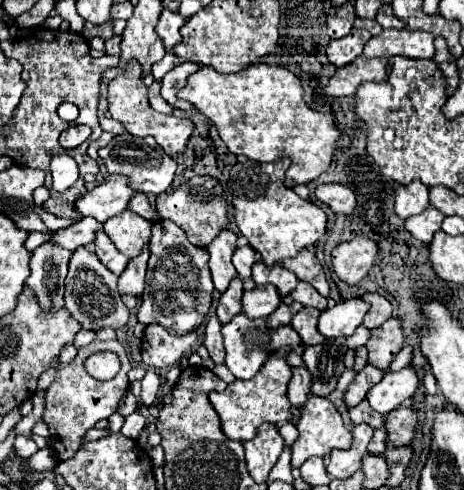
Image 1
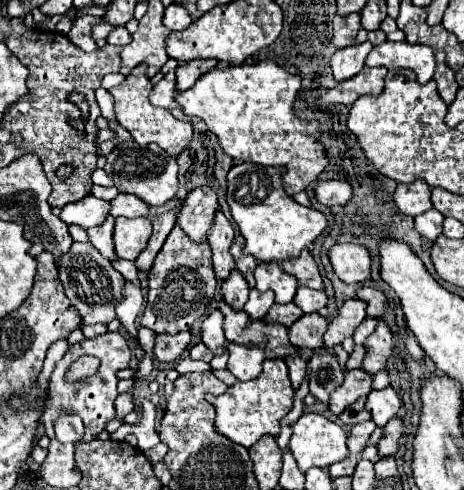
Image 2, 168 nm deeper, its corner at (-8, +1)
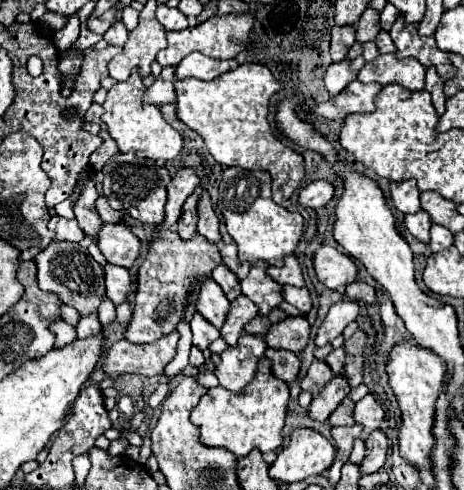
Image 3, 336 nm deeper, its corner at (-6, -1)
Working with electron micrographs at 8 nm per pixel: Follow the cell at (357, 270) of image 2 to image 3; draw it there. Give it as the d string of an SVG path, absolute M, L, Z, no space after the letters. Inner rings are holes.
M320 246L314 254L314 268L318 280L330 290L340 290L350 282L356 282L358 268L348 254L342 254L336 248Z

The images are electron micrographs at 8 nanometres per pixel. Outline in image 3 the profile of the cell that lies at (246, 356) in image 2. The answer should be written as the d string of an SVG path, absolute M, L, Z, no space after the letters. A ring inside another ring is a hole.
M244 334L236 346L224 350L220 354L220 364L214 370L220 386L238 392L250 384L258 370L258 360L264 356L264 350L264 338L252 334Z

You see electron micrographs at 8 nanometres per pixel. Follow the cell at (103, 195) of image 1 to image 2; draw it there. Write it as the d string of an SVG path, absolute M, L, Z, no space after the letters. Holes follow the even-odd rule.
M92 194L84 196L82 200L74 202L74 204L68 204L66 208L60 210L60 220L66 222L68 226L74 224L74 226L80 226L80 228L92 228L96 224L102 224L104 216L108 216L108 204L110 202L104 202L104 200L98 200L94 198Z

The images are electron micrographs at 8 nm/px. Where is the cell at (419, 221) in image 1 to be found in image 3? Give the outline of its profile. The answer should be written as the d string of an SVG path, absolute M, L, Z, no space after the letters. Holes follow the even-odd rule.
M420 210L416 214L408 214L404 218L404 224L406 224L408 232L414 238L418 238L422 242L428 242L430 240L430 226L432 226L432 222L430 222L430 216L426 214L426 210Z

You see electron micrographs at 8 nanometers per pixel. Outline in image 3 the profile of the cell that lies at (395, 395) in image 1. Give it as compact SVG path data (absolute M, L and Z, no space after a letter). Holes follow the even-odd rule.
M368 394L368 396L364 396L356 404L356 408L354 408L354 420L364 426L360 438L366 440L374 430L380 428L382 420L384 420L384 408L380 406L380 402L372 394Z

